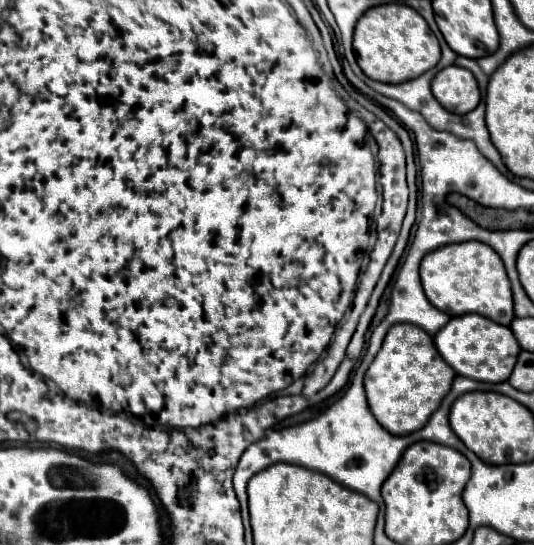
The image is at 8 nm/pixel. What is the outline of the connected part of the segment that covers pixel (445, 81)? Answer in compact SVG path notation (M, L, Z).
M457 65L441 69L431 83L431 91L443 109L457 115L473 111L481 101L475 77Z

